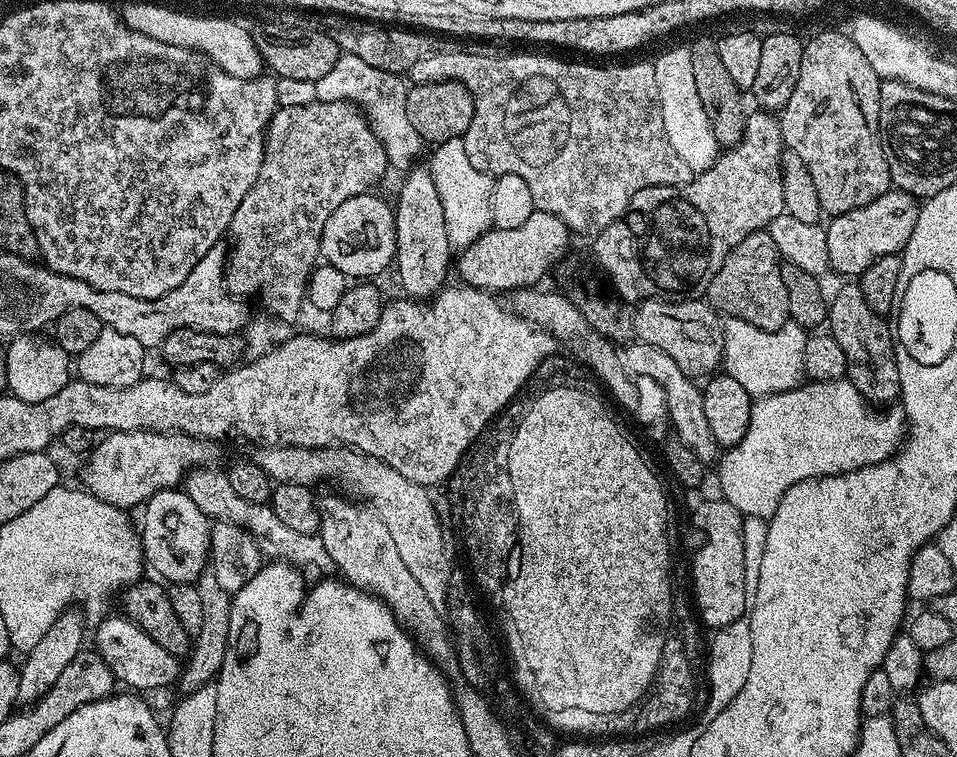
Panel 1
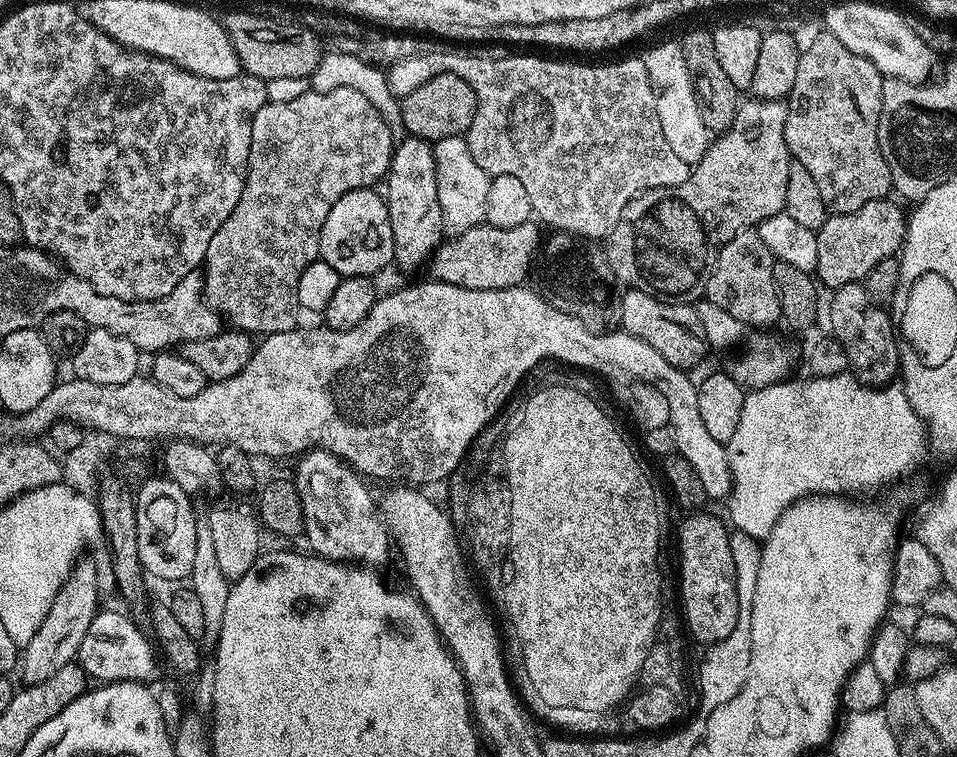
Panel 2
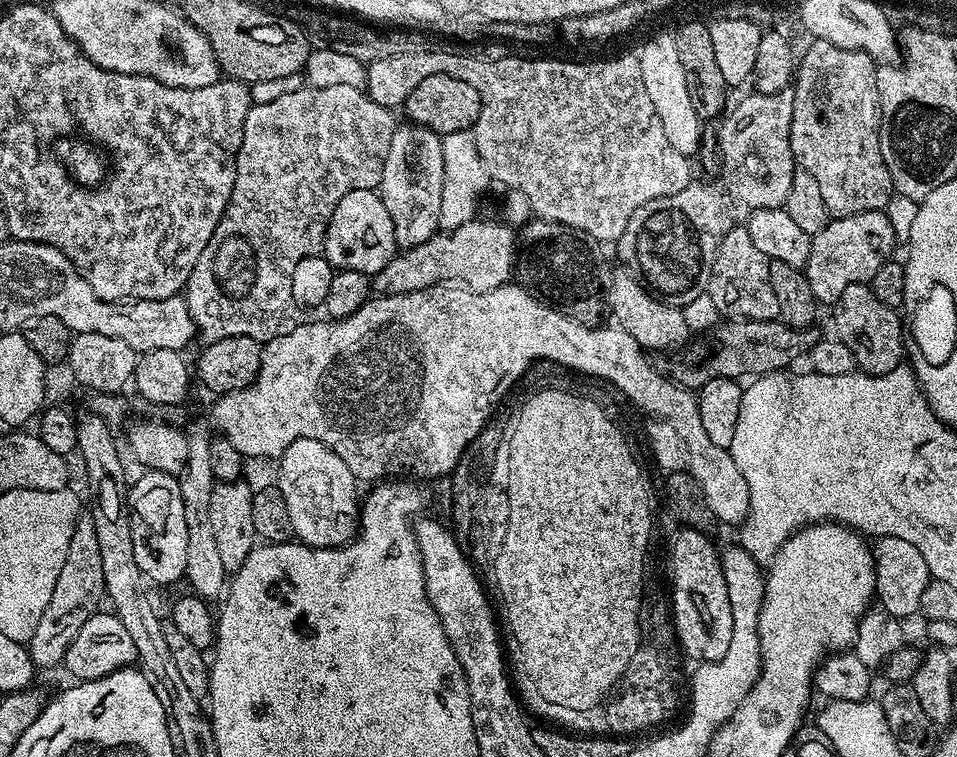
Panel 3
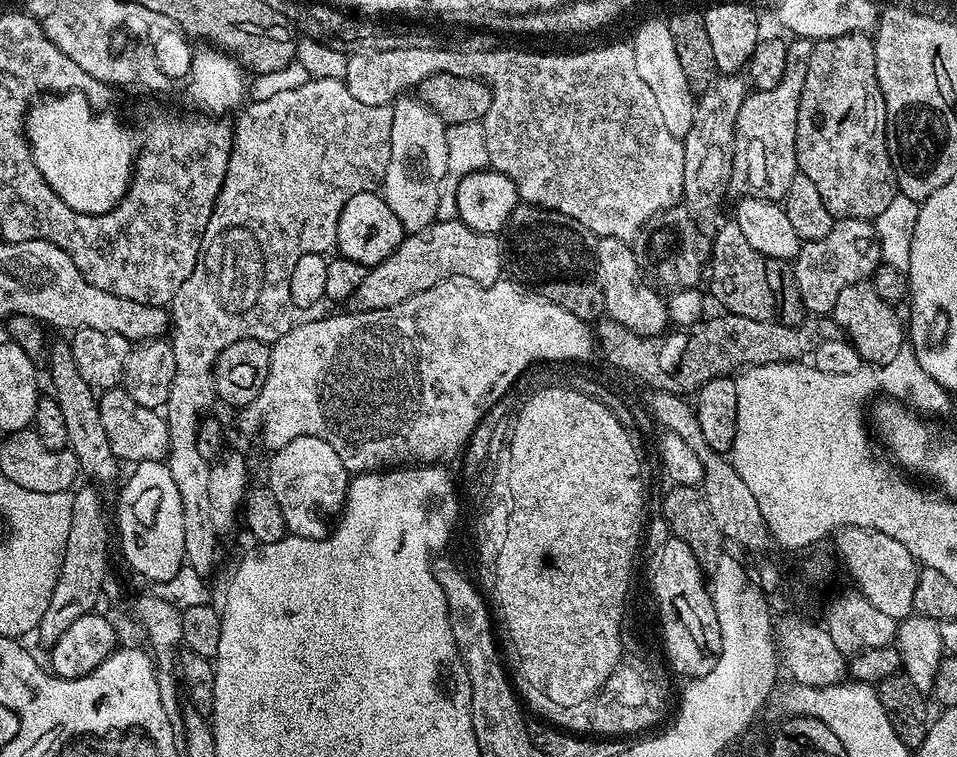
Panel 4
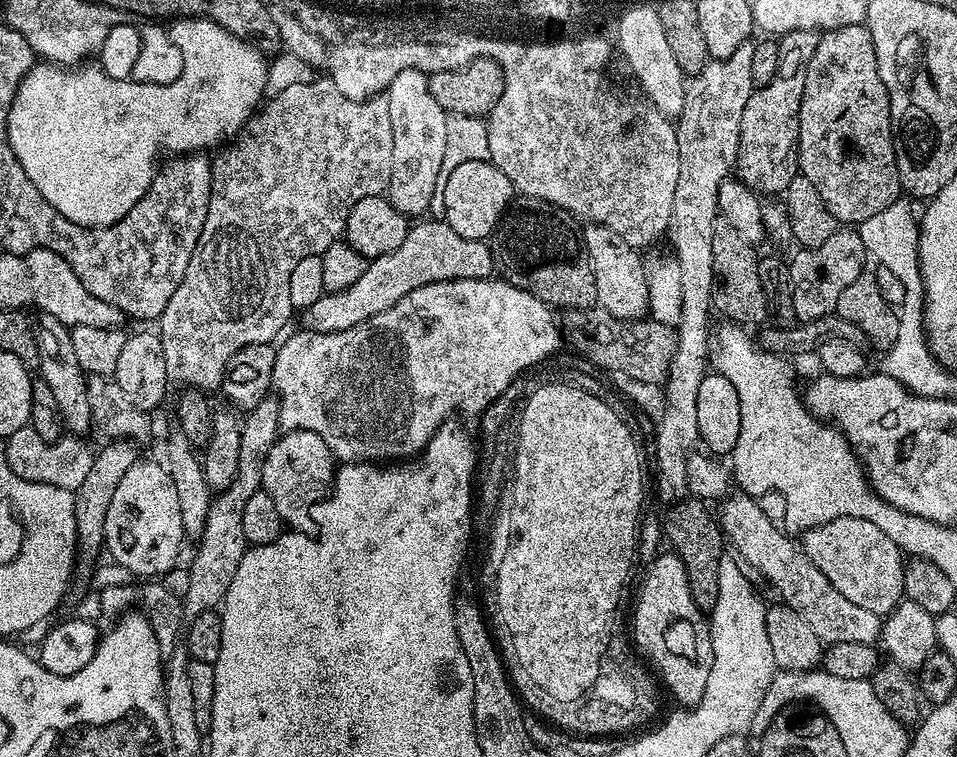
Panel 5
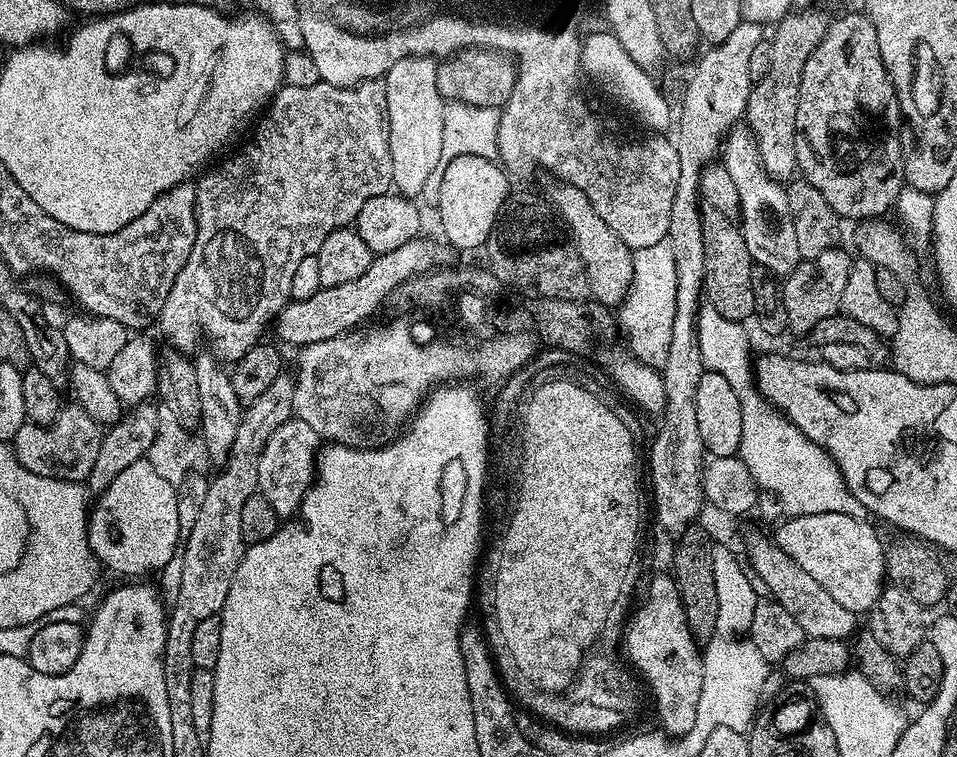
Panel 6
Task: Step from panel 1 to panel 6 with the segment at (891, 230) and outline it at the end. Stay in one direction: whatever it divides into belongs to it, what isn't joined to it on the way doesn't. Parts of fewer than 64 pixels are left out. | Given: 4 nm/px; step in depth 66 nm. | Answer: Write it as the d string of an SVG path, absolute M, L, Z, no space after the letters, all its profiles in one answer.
M840 246L827 248L809 260L801 259L798 267L789 276L783 277L782 295L786 310L786 324L790 329L807 334L822 322L822 318L830 318L840 312L842 293L846 290L846 278L850 278L853 257L847 256Z

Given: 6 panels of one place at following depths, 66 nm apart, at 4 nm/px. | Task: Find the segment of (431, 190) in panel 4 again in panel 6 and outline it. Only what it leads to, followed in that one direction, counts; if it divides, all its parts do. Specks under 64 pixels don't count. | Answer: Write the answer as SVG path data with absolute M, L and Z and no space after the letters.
M430 56L402 58L402 62L394 62L388 75L383 77L390 130L390 163L394 165L392 188L409 198L419 197L428 179L437 175L442 164L442 118L446 101L438 90L436 65L437 61Z

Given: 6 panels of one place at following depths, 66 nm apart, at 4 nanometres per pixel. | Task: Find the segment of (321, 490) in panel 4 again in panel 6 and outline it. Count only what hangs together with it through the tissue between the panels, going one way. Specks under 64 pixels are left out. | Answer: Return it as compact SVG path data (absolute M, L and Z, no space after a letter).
M293 416L274 430L263 447L258 460L257 491L270 502L270 506L281 519L289 519L299 511L305 494L312 487L315 481L317 452L321 444L317 431L311 429L302 419Z

